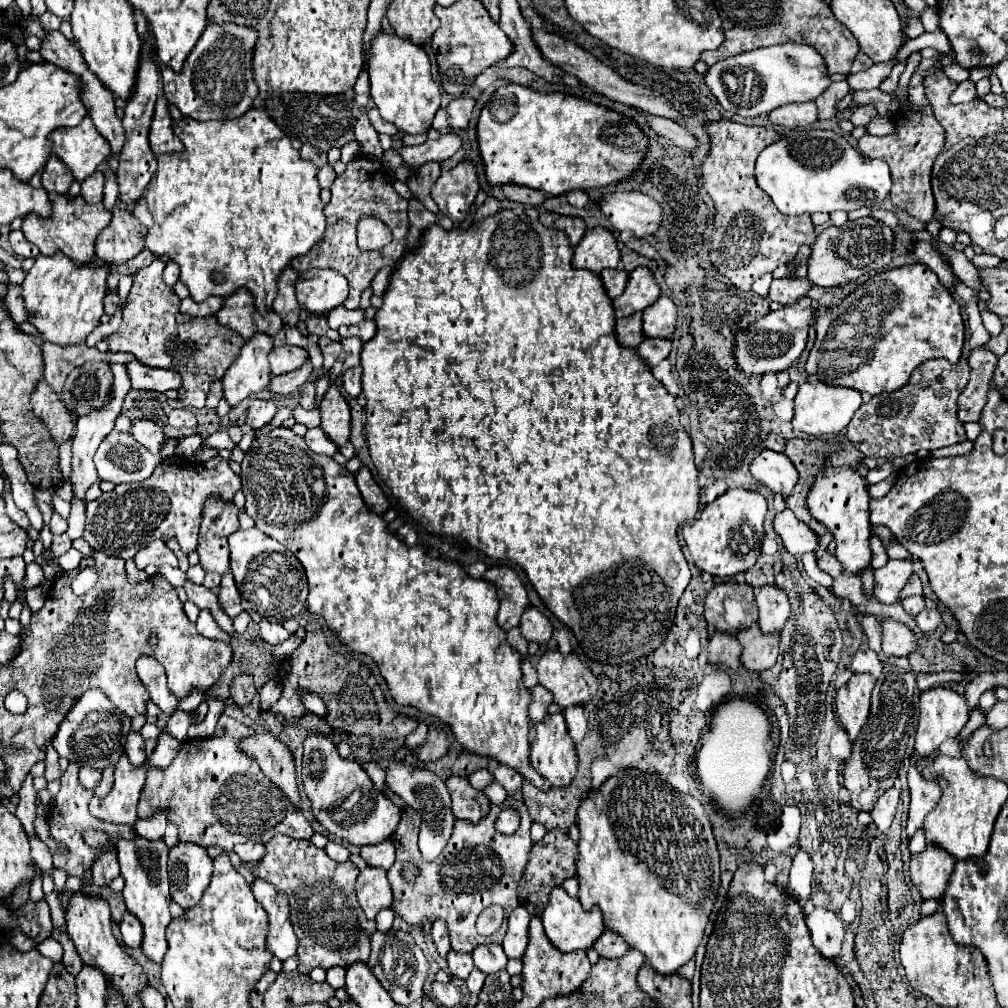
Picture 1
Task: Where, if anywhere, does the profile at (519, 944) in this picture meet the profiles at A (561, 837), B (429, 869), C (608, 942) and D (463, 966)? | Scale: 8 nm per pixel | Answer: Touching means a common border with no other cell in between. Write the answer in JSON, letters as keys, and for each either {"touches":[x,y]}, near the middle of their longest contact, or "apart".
{"A":{"touches":[525,909]},"B":{"touches":[506,923]},"C":"apart","D":"apart"}

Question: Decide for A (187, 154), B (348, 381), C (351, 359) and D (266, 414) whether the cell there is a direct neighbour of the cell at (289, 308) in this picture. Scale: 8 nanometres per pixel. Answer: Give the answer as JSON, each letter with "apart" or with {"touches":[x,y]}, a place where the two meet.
{"A":{"touches":[276,285]},"B":"apart","C":"apart","D":"apart"}

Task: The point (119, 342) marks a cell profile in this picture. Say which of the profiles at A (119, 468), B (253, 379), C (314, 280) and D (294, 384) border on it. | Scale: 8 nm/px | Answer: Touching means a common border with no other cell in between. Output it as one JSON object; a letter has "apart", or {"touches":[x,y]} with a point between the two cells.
{"A":"apart","B":{"touches":[234,359]},"C":"apart","D":"apart"}

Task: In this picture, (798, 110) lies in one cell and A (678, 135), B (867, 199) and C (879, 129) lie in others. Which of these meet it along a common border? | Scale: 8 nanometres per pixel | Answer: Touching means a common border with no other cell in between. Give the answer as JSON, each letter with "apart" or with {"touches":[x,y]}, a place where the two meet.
{"A":"apart","B":{"touches":[798,128]},"C":"apart"}

